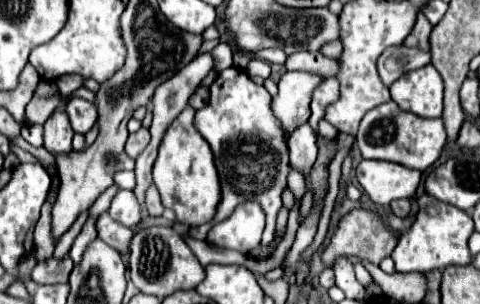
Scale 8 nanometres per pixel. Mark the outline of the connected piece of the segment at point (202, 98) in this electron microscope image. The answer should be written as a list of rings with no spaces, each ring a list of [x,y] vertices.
[[[198,86],[198,90],[192,94],[192,98],[190,98],[190,104],[198,110],[198,108],[202,108],[206,102],[208,102],[208,98],[210,98],[210,88],[206,88],[206,86]]]

